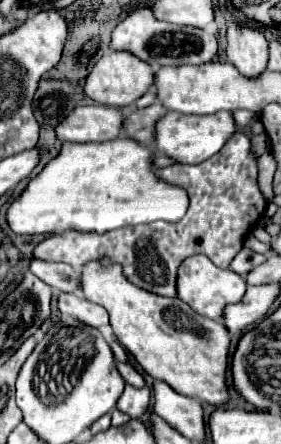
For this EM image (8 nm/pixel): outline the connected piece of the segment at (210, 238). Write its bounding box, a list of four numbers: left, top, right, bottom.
[33,133,265,297]

